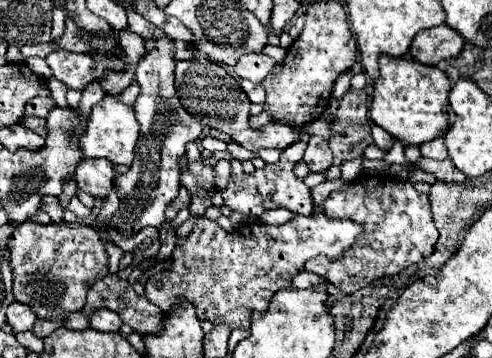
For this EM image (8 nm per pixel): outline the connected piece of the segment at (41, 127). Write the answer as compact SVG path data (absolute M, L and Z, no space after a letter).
M27 116L21 120L23 126L27 126L29 130L33 130L35 134L47 138L47 124L45 124L45 118L35 118L35 116Z

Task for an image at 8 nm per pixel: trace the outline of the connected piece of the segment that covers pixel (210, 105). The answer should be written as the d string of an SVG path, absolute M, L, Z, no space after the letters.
M197 56L193 60L177 62L175 66L175 90L183 104L183 108L195 116L201 124L209 128L217 128L225 132L233 142L241 144L247 150L261 150L261 148L279 148L285 150L287 146L299 142L301 134L295 128L287 128L287 124L267 124L259 130L249 126L249 106L247 96L239 92L239 84L235 78L227 74L221 64L207 60L205 56Z

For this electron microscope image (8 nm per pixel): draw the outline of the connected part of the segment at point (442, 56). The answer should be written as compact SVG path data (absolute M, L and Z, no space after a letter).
M447 24L417 32L413 44L409 48L409 56L427 66L437 66L441 60L449 60L457 56L463 48L465 40L447 28Z

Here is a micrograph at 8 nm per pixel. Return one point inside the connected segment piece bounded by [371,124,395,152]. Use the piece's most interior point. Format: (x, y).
(382, 141)

